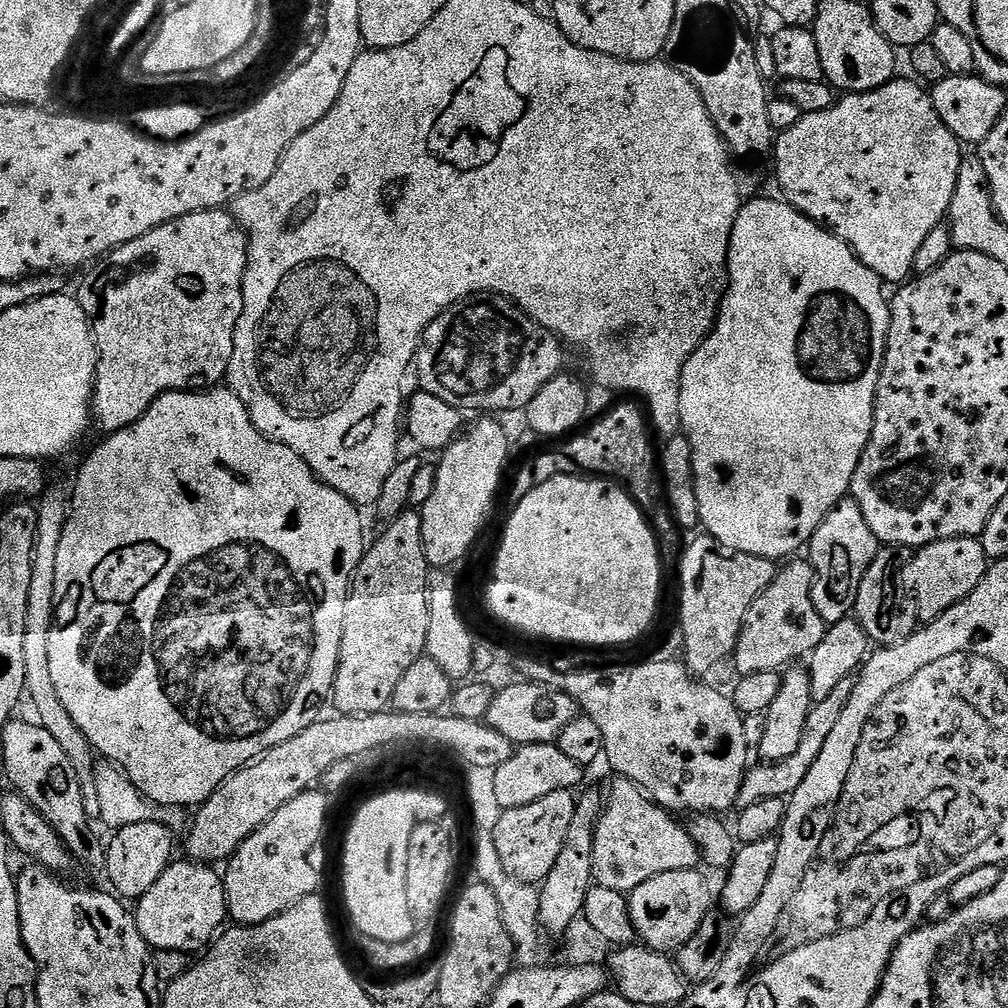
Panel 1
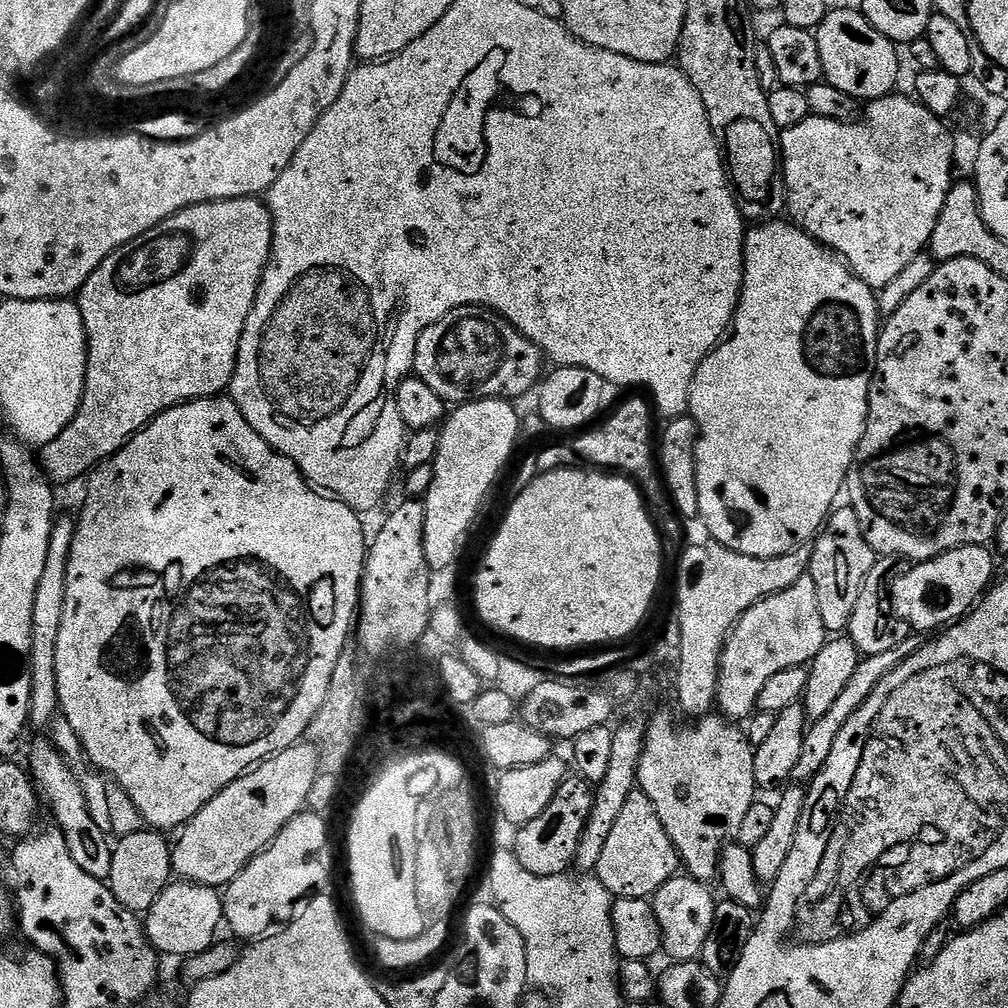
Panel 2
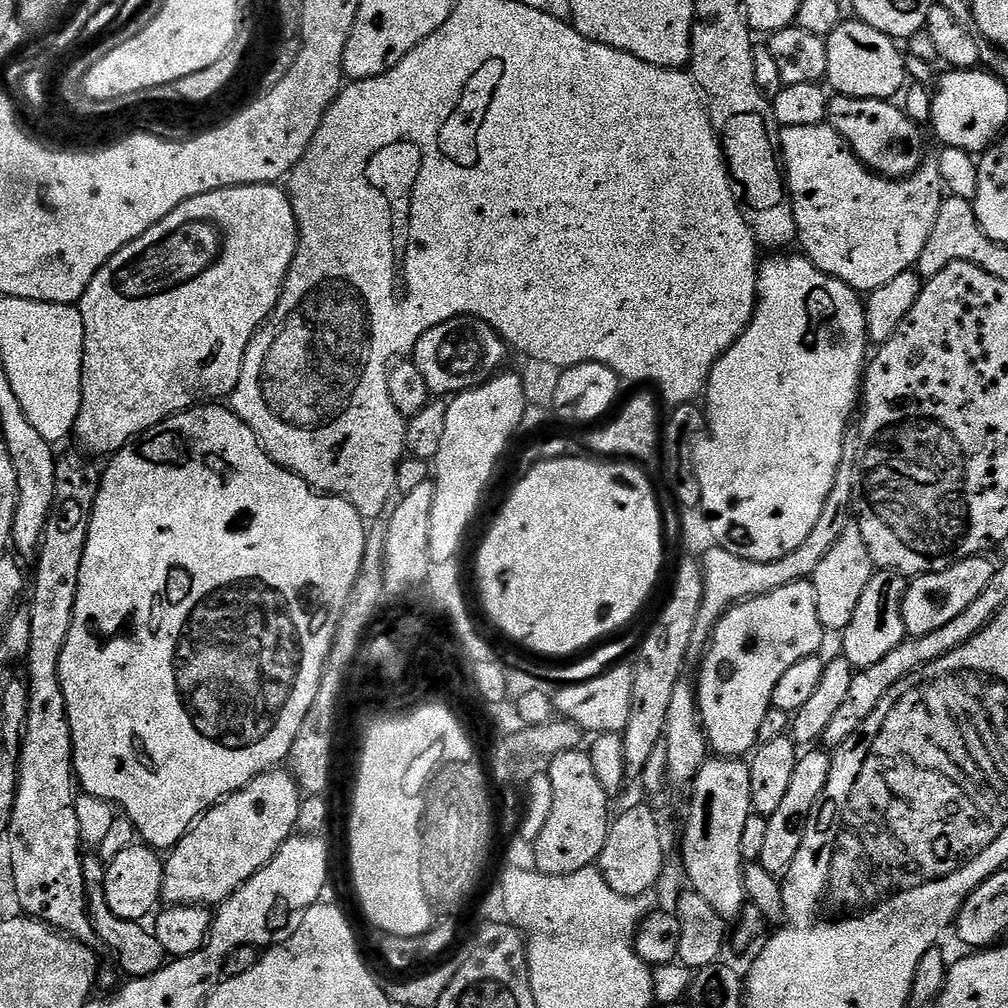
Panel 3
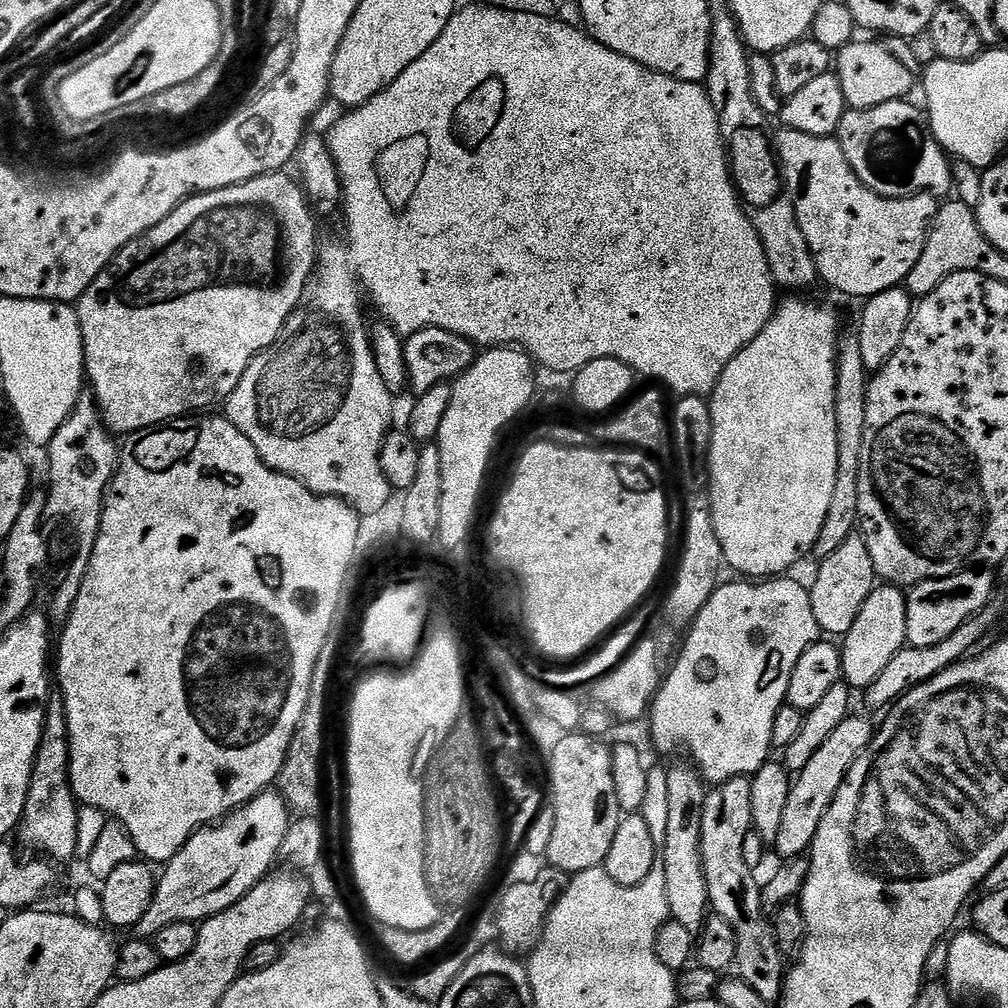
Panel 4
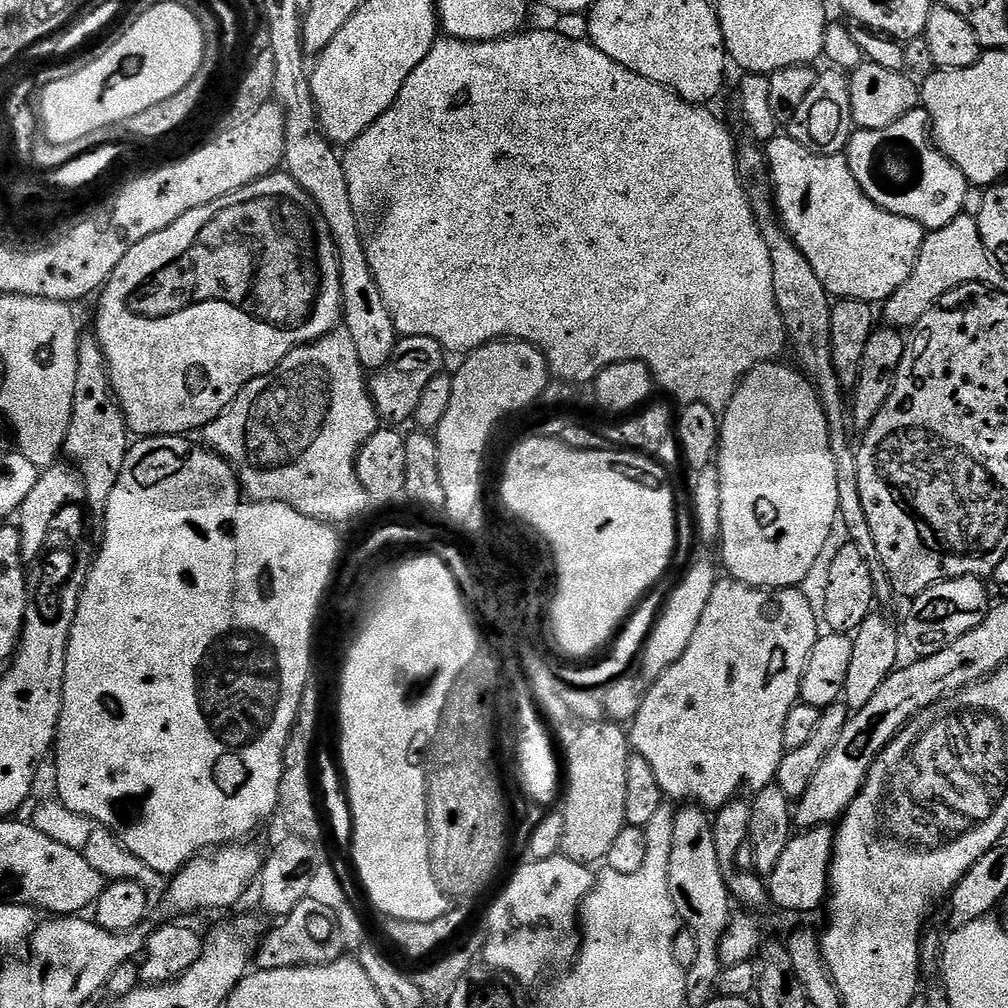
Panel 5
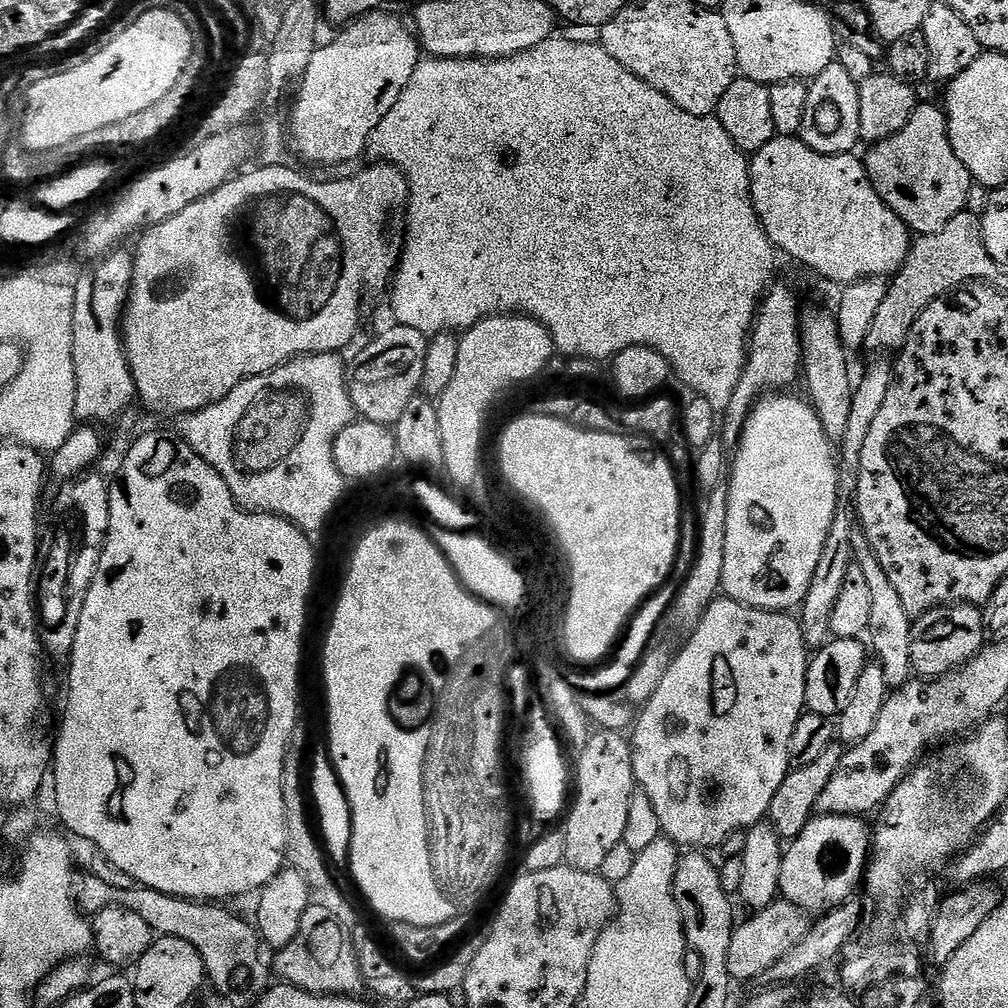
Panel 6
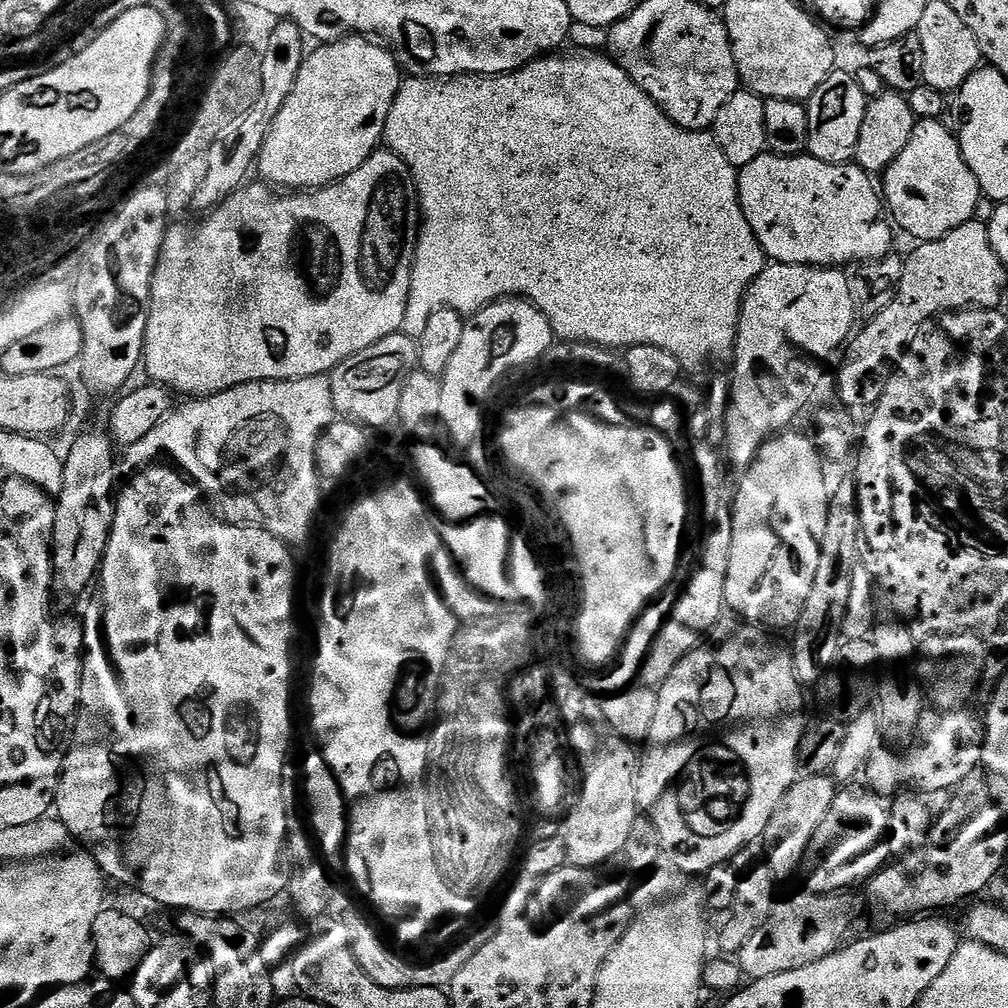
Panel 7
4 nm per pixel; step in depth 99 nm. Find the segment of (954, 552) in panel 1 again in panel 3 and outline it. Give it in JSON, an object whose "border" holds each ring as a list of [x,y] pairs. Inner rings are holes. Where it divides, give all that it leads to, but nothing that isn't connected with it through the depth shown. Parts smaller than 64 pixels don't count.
{"border":[[[987,555],[970,556],[967,560],[960,560],[943,568],[941,572],[927,572],[925,576],[917,576],[905,587],[904,601],[900,609],[904,619],[904,630],[909,637],[925,636],[942,630],[958,614],[986,590],[994,571],[994,564],[988,561]]]}

